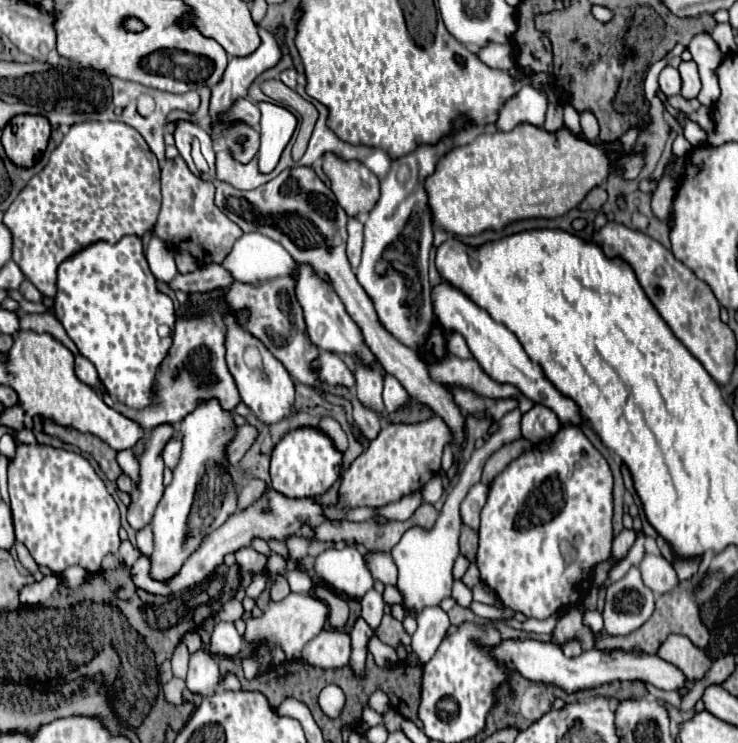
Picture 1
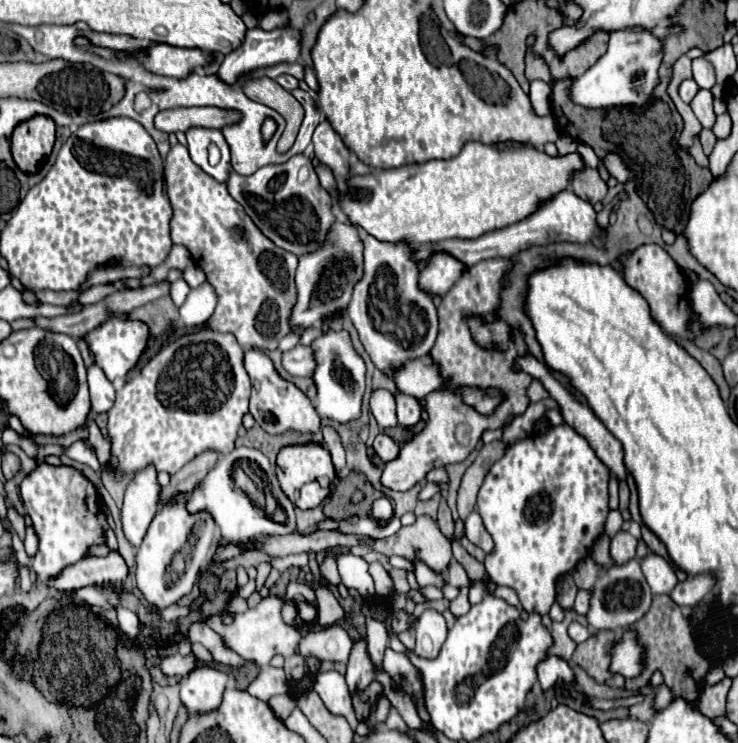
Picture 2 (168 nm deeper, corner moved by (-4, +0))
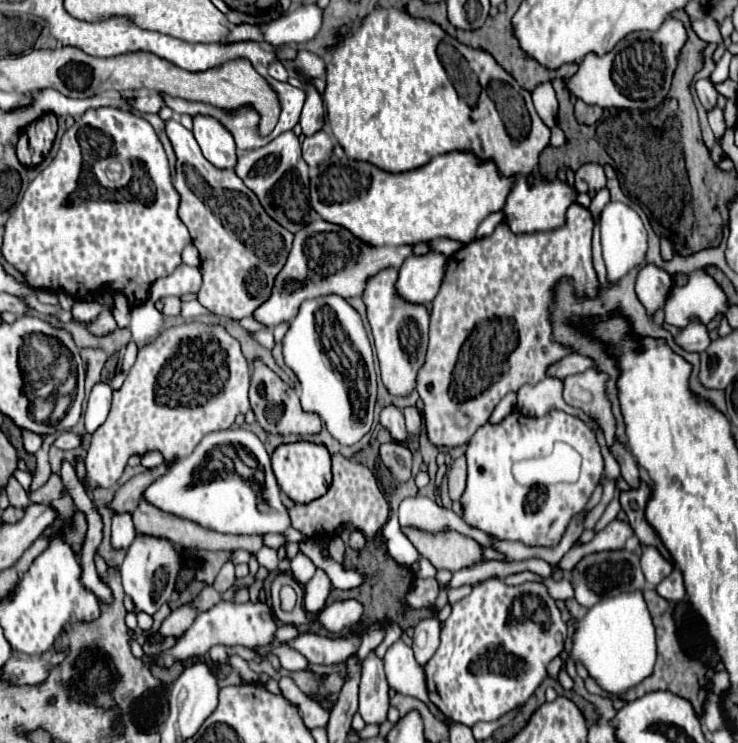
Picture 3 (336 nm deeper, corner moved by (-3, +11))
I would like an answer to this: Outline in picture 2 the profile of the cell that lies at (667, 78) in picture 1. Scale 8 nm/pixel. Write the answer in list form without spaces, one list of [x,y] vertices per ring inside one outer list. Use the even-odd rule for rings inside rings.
[[[684,79],[684,81],[680,83],[680,87],[678,87],[678,95],[682,97],[684,103],[690,103],[692,97],[696,95],[696,91],[698,91],[698,85],[696,85],[694,79]]]

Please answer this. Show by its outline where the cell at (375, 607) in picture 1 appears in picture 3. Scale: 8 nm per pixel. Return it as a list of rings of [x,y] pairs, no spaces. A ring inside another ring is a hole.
[[[371,652],[361,664],[359,714],[367,724],[383,724],[389,708],[389,684],[383,672],[383,660]]]

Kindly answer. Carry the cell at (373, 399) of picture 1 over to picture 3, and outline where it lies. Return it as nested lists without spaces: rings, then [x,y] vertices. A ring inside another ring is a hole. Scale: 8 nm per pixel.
[[[387,406],[381,412],[381,426],[385,430],[389,430],[391,438],[395,442],[405,442],[407,440],[407,428],[405,428],[405,418],[401,414],[401,410],[397,410],[395,406]]]

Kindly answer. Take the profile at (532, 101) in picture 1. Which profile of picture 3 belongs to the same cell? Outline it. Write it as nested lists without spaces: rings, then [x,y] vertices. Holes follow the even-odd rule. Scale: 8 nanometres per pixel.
[[[669,18],[657,32],[631,32],[605,56],[585,56],[577,74],[565,80],[573,96],[585,104],[621,110],[653,110],[671,88],[677,58],[687,42],[687,30],[681,20]]]

